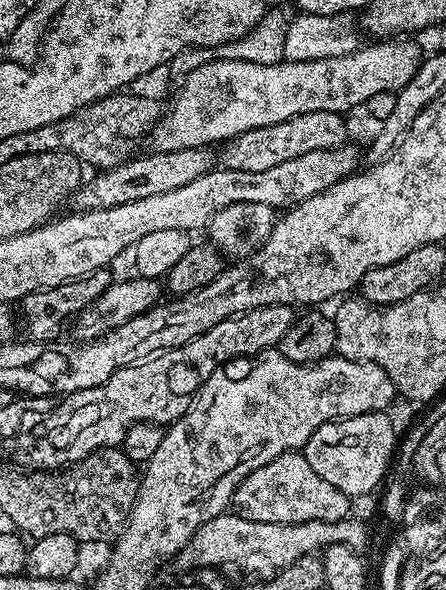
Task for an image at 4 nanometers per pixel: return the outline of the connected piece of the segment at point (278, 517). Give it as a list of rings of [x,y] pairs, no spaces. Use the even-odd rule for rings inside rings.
[[[298,451],[284,453],[268,461],[268,465],[260,465],[260,469],[248,473],[248,477],[244,477],[244,481],[240,481],[240,485],[234,491],[232,500],[232,507],[237,515],[257,523],[304,523],[306,521],[335,523],[351,514],[350,505],[352,505],[352,499],[340,489],[336,489],[335,485],[324,481],[323,477],[320,477],[312,466],[308,465],[304,455]]]

